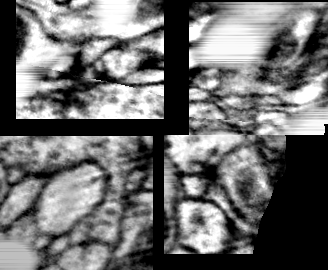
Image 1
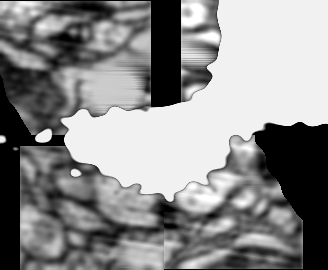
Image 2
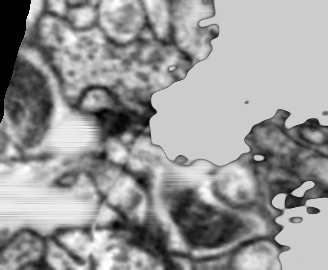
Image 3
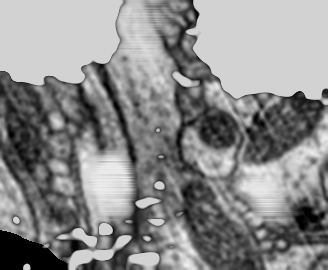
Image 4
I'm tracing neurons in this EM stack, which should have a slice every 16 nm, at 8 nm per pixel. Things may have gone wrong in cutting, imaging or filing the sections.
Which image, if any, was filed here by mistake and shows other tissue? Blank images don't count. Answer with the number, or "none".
4

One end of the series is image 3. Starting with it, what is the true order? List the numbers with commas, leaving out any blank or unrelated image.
3, 1, 2

